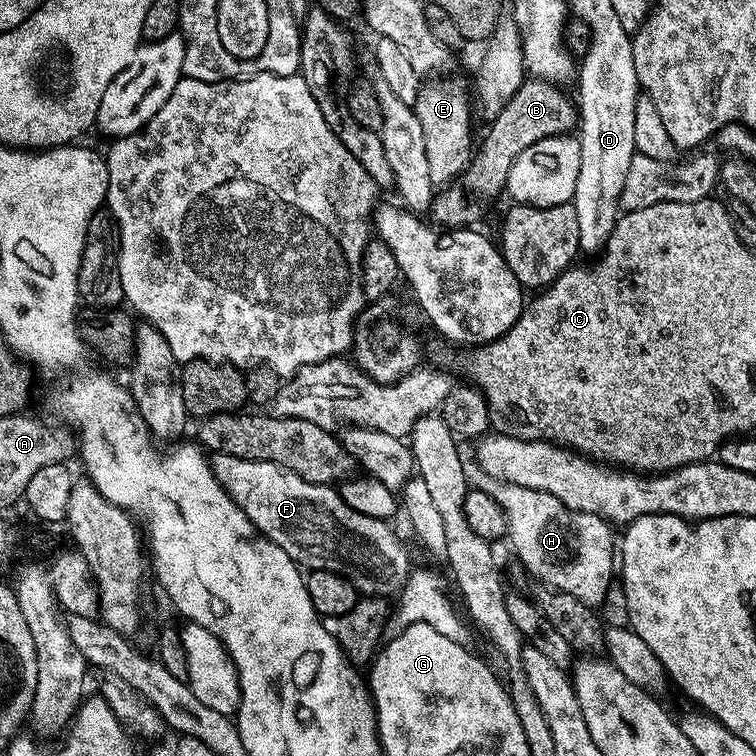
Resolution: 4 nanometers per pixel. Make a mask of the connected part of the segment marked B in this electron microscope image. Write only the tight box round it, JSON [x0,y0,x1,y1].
[430,78,577,228]

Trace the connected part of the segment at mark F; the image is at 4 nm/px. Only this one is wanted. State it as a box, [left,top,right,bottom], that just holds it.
[210,452,408,597]

